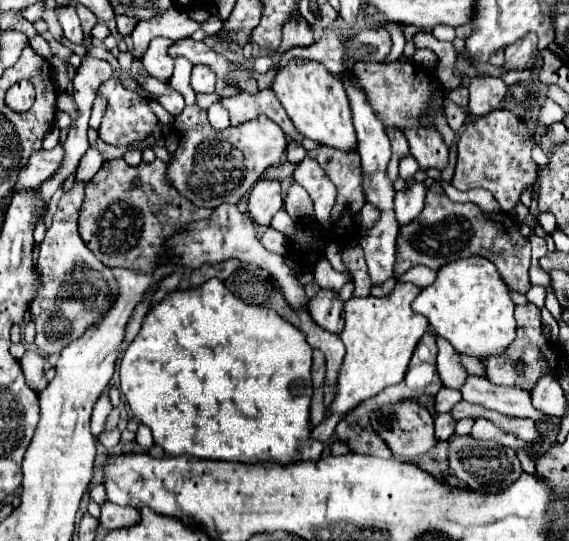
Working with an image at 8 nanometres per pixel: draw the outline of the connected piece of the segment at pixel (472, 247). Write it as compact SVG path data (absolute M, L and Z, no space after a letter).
M433 190L427 192L427 202L423 212L407 226L399 230L397 236L397 260L393 276L399 278L409 268L423 264L431 270L455 262L459 258L469 258L469 254L483 256L491 260L501 272L505 284L513 292L527 294L531 288L529 268L531 268L531 242L521 236L519 222L505 212L485 212L477 204L457 204L445 194Z

